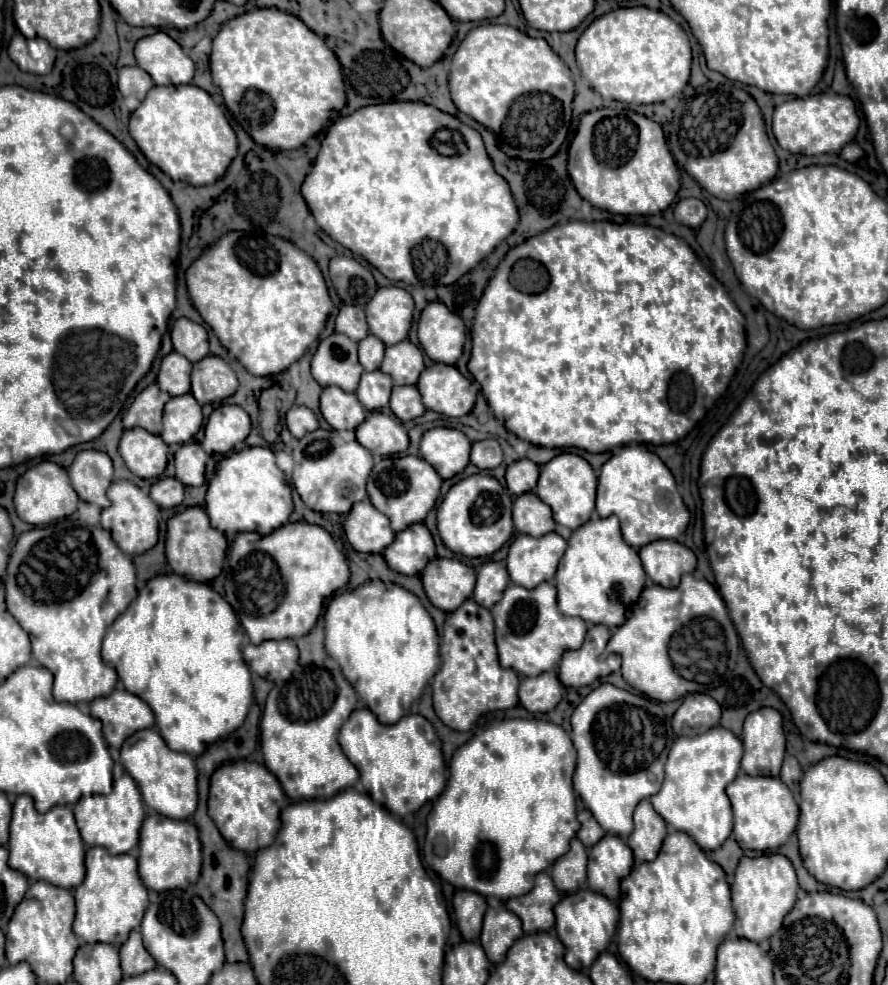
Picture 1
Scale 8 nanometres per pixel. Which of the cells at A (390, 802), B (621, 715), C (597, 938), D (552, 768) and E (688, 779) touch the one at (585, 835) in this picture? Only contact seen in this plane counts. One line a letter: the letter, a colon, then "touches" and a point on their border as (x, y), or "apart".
A: apart
B: touches (595, 818)
C: apart
D: touches (578, 822)
E: apart

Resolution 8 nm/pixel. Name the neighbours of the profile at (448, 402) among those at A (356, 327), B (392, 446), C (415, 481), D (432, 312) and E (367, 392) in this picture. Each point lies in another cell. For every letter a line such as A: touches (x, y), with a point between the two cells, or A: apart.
A: apart
B: apart
C: apart
D: touches (445, 363)
E: apart

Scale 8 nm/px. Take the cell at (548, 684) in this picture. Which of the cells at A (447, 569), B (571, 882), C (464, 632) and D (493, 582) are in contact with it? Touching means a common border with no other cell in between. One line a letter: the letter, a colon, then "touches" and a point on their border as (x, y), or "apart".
A: apart
B: apart
C: touches (517, 691)
D: apart

